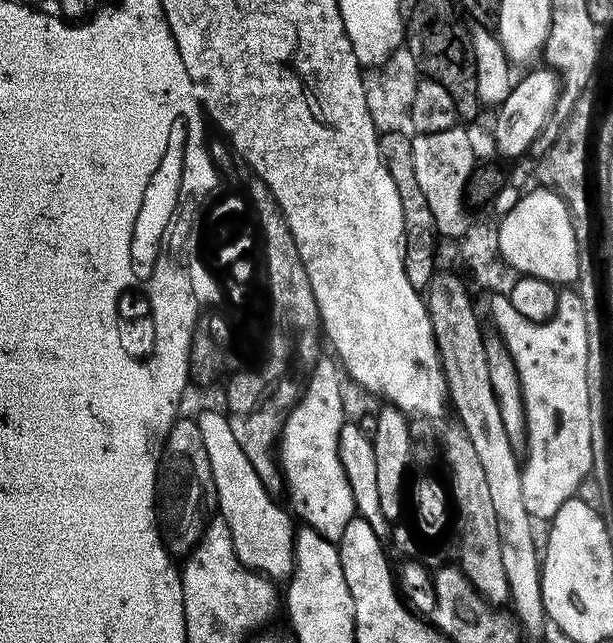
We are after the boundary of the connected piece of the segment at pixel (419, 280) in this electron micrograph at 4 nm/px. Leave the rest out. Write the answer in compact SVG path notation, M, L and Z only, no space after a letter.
M381 132L380 158L387 168L390 178L394 178L394 186L398 186L398 198L402 198L402 218L404 219L404 269L406 278L410 278L410 286L417 290L427 289L428 283L438 271L436 265L436 240L438 233L435 226L434 213L418 186L415 173L413 137L407 132Z

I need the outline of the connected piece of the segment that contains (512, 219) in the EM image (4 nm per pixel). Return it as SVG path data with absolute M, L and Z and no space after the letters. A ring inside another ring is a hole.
M536 186L533 192L525 191L520 201L508 213L499 217L500 224L496 228L500 255L509 269L519 273L520 276L533 276L539 280L546 280L553 286L568 286L580 279L580 251L572 225L572 215L566 202L559 194L549 188Z

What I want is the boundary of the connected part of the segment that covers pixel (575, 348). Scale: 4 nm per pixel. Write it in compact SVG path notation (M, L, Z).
M564 288L557 293L556 312L549 321L537 321L523 317L518 314L518 310L514 310L514 306L506 296L493 295L492 300L492 320L497 324L499 335L502 337L507 347L508 355L511 356L516 364L517 376L523 387L524 402L524 418L526 421L526 437L528 436L528 461L525 459L522 464L520 477L522 478L522 496L526 502L526 510L537 521L551 521L556 515L558 509L566 503L567 500L573 499L577 495L576 492L580 488L580 483L593 471L592 466L592 434L594 431L594 417L590 410L590 394L588 393L588 371L586 370L586 362L589 360L589 330L586 328L585 306L582 304L582 298L577 289Z

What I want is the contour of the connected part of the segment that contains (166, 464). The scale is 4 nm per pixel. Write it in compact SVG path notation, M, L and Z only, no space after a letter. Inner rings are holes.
M189 426L185 432L170 434L170 438L163 443L160 462L156 469L156 490L159 493L159 515L163 523L165 520L169 524L168 532L166 528L167 547L172 550L175 548L195 549L206 521L213 515L216 504L216 487L214 478L210 474L210 458L206 458L206 446L202 446L202 434L194 426Z

